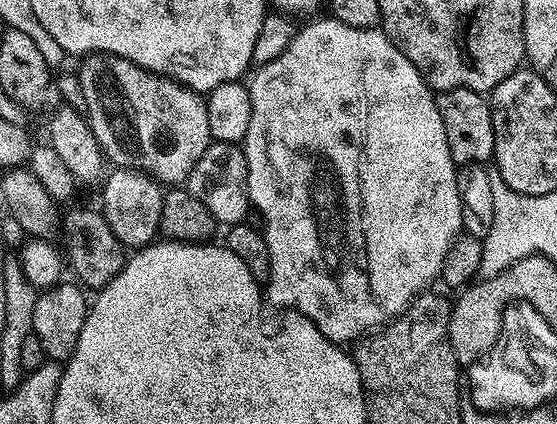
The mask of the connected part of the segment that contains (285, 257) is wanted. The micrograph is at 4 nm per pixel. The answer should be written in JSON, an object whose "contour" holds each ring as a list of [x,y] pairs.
{"contour":[[[330,17],[319,19],[308,27],[300,26],[293,41],[289,41],[289,49],[254,73],[256,75],[252,74],[249,79],[249,133],[245,133],[241,146],[247,162],[247,197],[252,208],[263,214],[261,230],[269,245],[271,277],[265,284],[265,298],[272,307],[300,311],[309,317],[309,321],[321,329],[330,343],[350,344],[390,323],[417,296],[424,294],[430,288],[427,286],[439,279],[445,253],[449,253],[449,245],[463,231],[457,164],[449,153],[449,141],[445,137],[445,125],[441,125],[441,113],[435,104],[435,95],[413,61],[409,61],[409,57],[405,57],[382,30],[353,29],[353,25],[345,25]]]}

